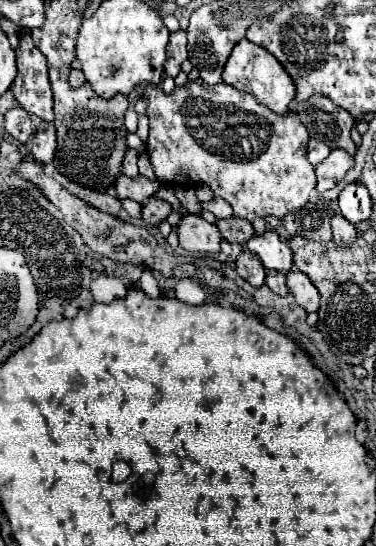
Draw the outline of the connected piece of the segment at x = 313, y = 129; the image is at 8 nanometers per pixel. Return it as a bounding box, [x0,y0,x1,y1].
[296,93,356,155]

